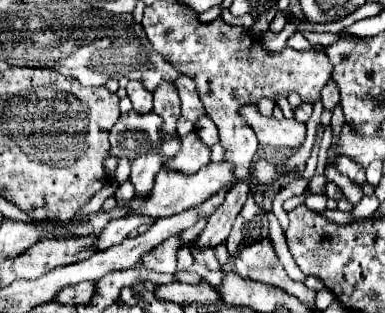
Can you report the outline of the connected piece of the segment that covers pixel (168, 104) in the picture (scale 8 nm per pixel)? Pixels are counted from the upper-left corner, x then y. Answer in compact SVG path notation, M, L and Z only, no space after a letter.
M161 81L153 95L155 95L153 111L165 119L163 131L165 133L175 133L175 121L181 117L179 95L175 91L175 85L171 85L169 81Z

